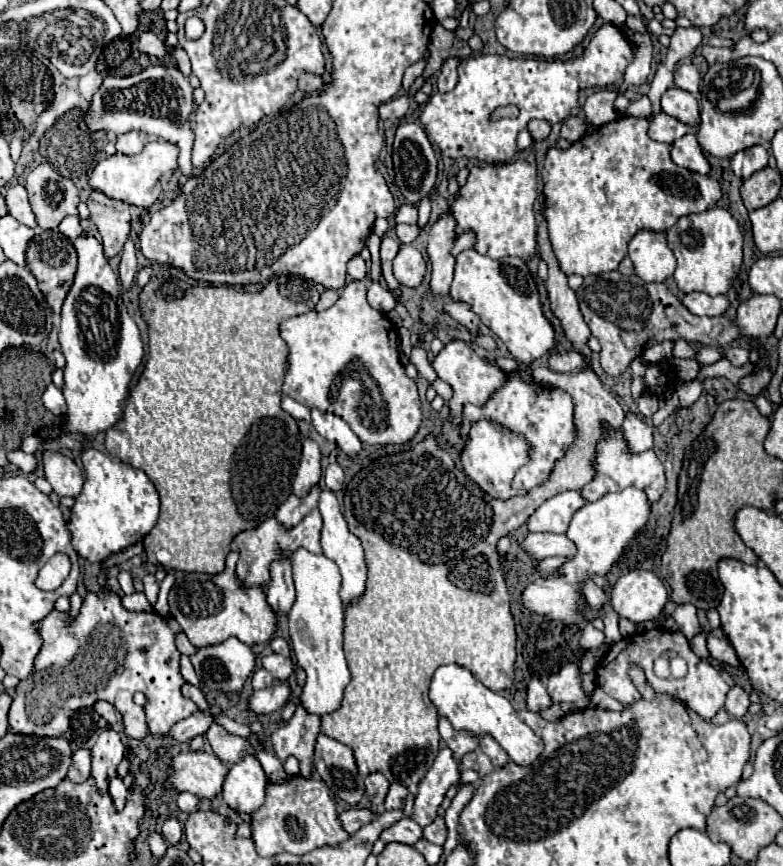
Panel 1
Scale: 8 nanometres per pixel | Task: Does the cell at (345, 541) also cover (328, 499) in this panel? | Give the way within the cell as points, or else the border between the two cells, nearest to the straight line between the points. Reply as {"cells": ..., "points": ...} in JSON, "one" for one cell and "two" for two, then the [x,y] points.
{"cells":"one","points":[[335,530]]}

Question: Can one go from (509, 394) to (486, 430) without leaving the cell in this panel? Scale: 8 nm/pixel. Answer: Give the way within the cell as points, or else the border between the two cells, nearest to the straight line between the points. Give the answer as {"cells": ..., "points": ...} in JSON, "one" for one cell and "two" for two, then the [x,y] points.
{"cells":"two","points":[[459,453],[463,449],[463,436],[468,434],[470,425],[473,425],[480,419],[499,423],[523,435],[527,441]]}

